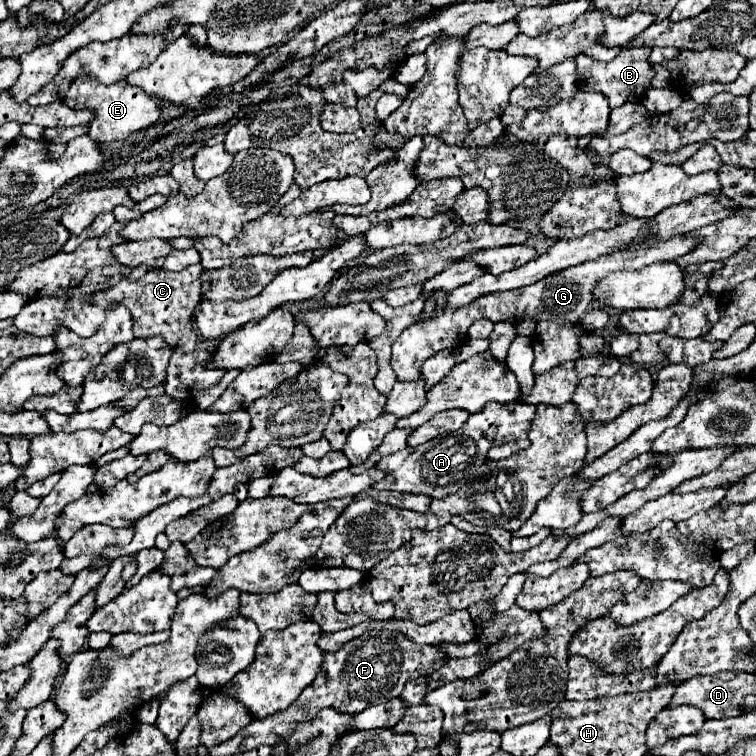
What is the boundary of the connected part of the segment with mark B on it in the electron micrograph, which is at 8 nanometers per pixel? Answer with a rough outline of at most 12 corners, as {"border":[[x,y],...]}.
{"border":[[650,47],[612,61],[578,55],[578,87],[610,107],[638,103],[656,75]]}

